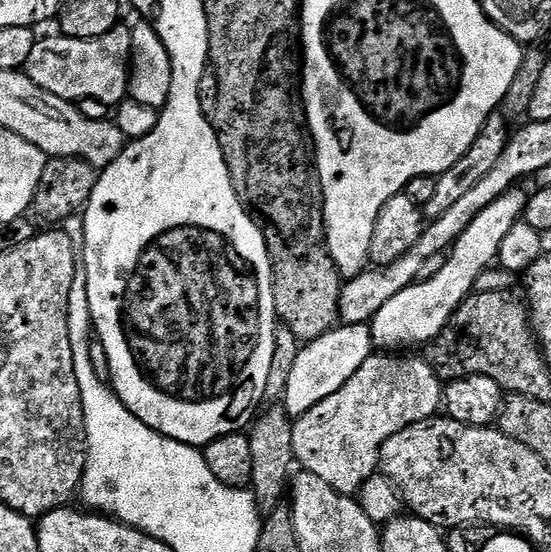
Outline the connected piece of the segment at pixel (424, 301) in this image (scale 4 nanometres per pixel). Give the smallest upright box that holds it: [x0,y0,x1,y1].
[370,186,529,350]

